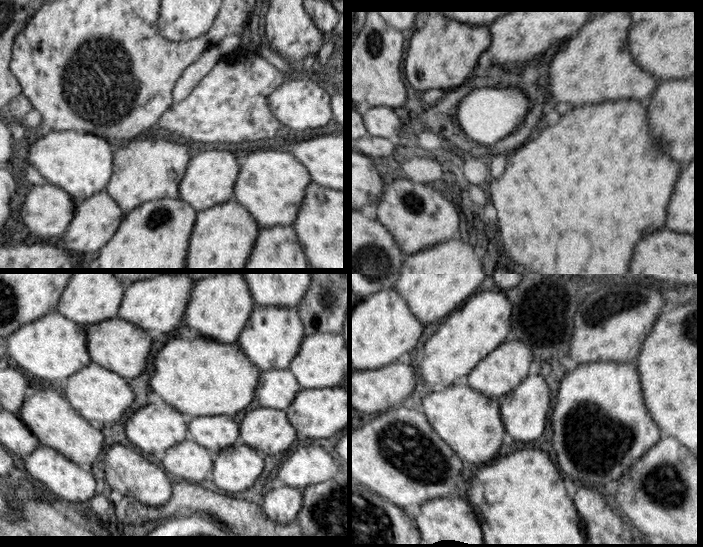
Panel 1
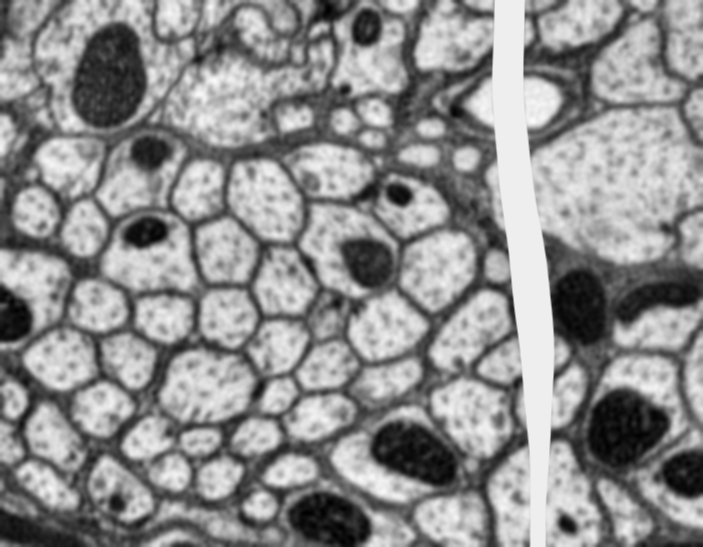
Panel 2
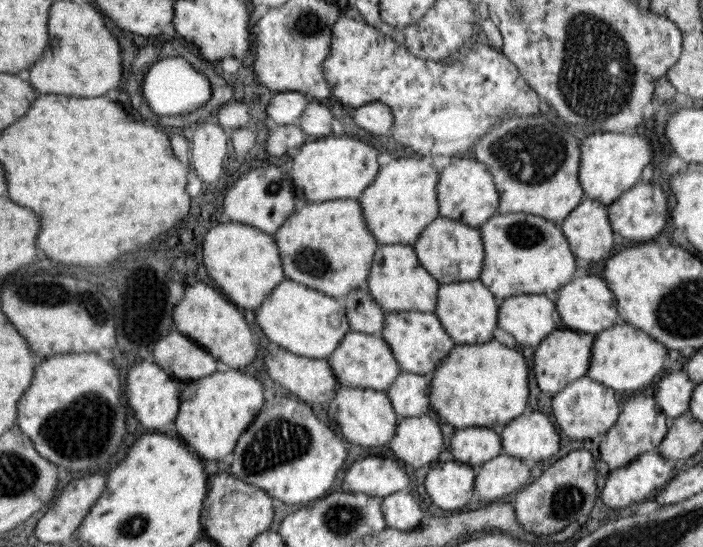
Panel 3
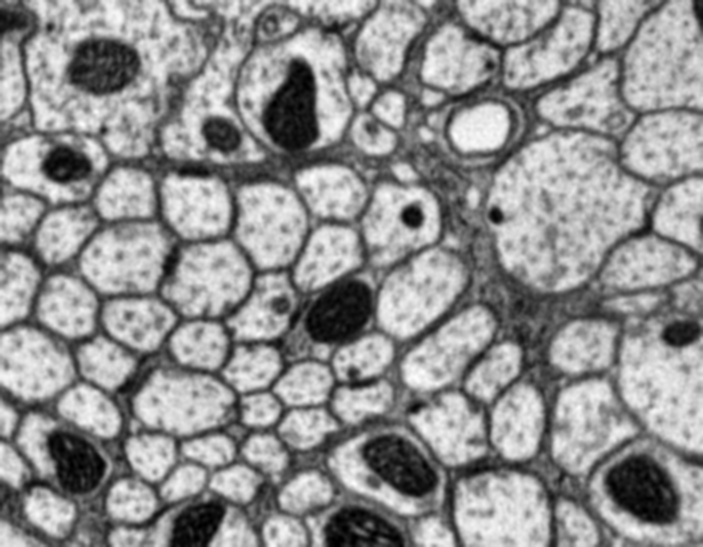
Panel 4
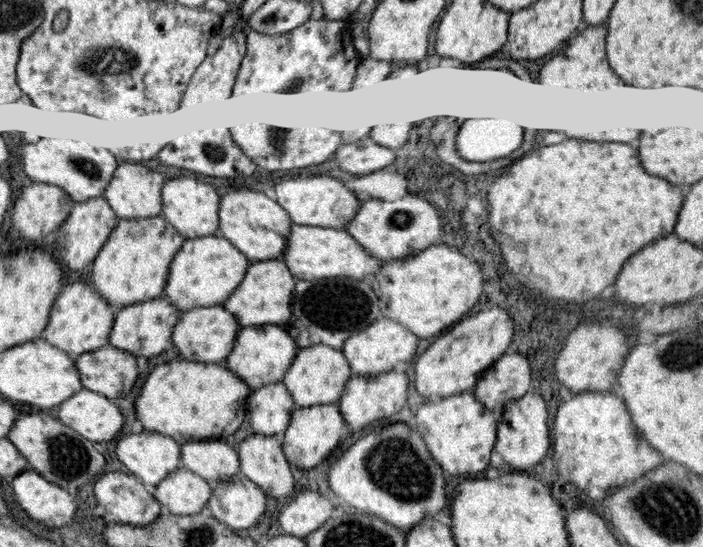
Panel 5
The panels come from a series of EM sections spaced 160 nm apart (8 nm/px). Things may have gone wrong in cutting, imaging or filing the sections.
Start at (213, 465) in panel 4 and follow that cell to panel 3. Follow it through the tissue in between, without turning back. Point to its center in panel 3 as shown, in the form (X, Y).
(476, 446)

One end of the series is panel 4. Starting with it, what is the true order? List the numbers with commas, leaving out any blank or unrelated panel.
4, 5, 1, 2, 3

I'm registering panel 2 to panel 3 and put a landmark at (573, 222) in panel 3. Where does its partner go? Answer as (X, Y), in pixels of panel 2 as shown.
(106, 220)

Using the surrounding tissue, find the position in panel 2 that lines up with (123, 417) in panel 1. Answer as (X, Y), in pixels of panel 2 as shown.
(112, 432)

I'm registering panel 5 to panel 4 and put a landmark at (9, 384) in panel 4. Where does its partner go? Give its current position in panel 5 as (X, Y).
(4, 396)

